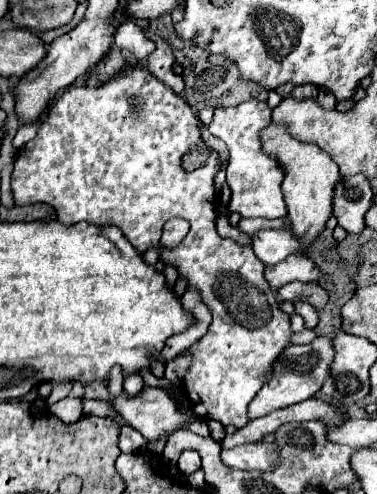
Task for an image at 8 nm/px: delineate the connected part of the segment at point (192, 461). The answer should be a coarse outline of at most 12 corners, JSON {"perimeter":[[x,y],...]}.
{"perimeter":[[195,450],[181,452],[177,466],[183,474],[201,468],[201,456]]}

